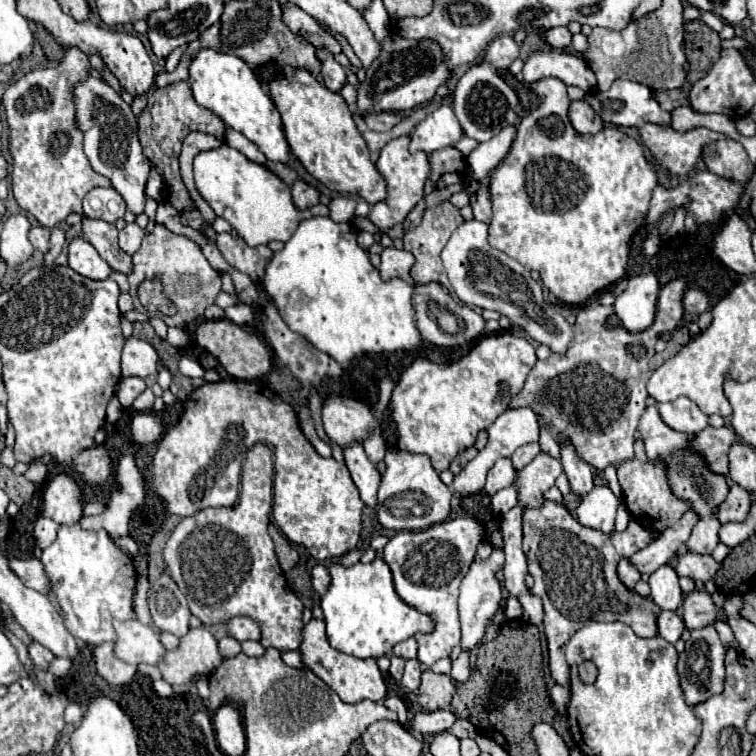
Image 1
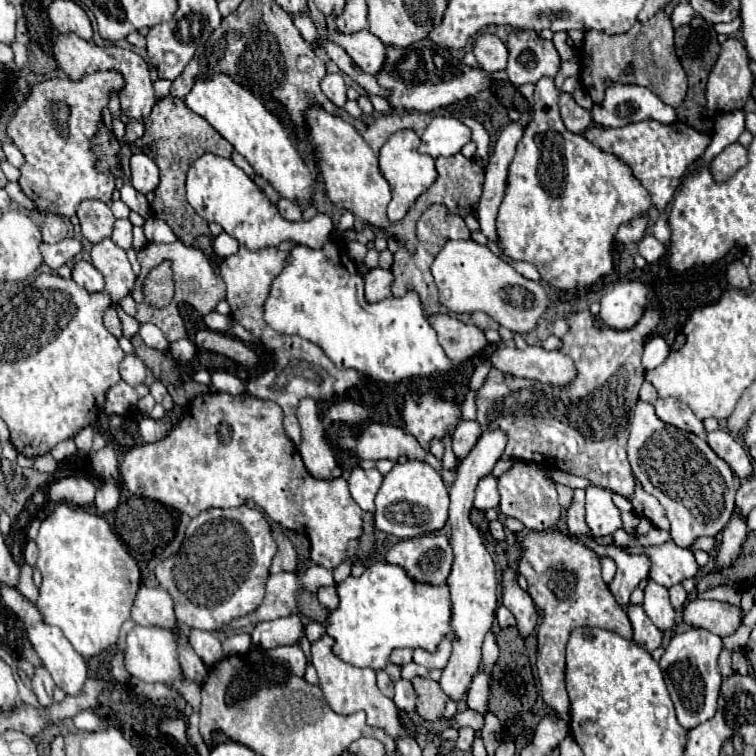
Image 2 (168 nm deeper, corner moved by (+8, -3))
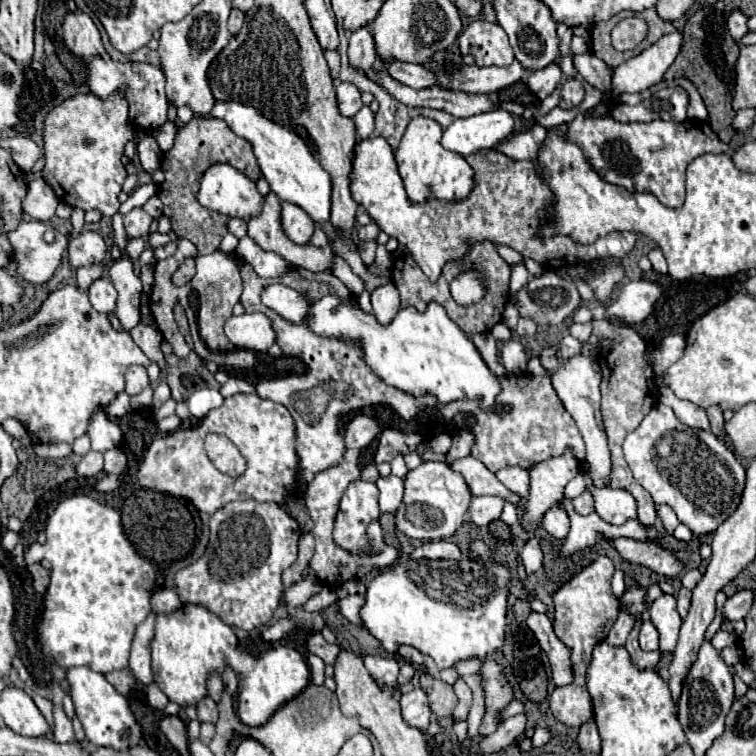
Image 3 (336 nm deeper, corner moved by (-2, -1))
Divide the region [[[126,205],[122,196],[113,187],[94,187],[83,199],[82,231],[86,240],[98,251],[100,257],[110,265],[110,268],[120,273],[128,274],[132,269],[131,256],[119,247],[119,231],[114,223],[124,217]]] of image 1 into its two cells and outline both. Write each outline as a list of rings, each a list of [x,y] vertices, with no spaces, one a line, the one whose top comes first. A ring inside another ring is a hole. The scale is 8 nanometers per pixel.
[[[94,187],[83,199],[83,216],[116,223],[124,217],[126,205],[113,187]]]
[[[82,216],[82,231],[86,240],[98,251],[110,268],[128,274],[132,269],[131,256],[119,247],[119,231],[113,223]]]

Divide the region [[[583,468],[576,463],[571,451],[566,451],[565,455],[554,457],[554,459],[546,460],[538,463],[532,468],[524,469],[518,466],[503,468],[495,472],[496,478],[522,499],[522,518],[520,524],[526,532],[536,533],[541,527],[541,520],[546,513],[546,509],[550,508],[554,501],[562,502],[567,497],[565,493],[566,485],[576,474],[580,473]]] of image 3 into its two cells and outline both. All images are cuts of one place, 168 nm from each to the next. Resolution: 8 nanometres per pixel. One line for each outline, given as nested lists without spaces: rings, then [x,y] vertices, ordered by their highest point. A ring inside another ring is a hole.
[[[569,450],[565,455],[529,468],[530,491],[527,499],[522,502],[524,511],[520,518],[520,524],[526,532],[537,532],[546,509],[550,508],[554,501],[562,502],[567,497],[566,485],[582,469]]]
[[[518,466],[503,468],[495,472],[496,478],[520,499],[527,499],[530,491],[529,469]]]

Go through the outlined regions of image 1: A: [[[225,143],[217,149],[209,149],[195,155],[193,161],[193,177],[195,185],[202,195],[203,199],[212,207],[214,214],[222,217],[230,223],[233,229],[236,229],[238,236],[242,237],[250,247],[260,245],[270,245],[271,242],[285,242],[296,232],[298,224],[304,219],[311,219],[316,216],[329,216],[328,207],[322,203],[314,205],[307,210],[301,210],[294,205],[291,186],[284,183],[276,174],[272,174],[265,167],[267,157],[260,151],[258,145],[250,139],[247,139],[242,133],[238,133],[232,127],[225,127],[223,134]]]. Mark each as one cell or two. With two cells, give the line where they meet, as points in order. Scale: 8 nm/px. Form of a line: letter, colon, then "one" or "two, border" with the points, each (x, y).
A: two, border (225, 143), (239, 150), (247, 158), (264, 165)

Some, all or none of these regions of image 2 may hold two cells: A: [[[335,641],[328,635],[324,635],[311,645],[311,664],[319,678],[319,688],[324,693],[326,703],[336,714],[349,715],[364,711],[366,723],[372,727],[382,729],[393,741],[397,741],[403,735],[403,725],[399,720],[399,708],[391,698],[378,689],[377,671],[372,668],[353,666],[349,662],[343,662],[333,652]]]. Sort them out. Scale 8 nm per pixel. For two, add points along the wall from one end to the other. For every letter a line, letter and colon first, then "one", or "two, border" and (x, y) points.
A: one

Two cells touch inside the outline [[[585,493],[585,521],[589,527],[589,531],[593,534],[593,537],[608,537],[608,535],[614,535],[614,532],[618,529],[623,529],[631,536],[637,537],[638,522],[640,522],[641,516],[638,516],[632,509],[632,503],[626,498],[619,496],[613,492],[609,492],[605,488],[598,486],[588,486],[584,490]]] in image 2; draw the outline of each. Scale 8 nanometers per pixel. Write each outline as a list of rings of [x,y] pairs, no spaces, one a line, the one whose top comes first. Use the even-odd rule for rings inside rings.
[[[588,486],[585,493],[585,521],[593,537],[608,537],[621,529],[620,509],[613,502],[613,492],[598,486]]]
[[[613,493],[613,502],[620,509],[620,515],[622,519],[621,529],[626,530],[631,536],[637,537],[638,522],[640,522],[641,516],[638,516],[632,509],[632,503],[626,498],[619,496],[619,494]]]

